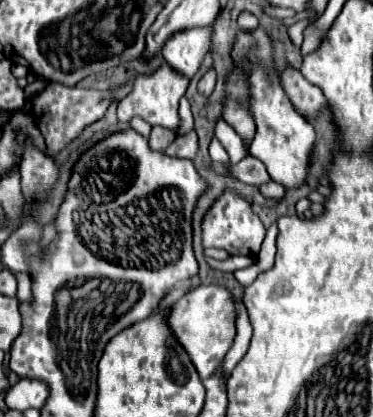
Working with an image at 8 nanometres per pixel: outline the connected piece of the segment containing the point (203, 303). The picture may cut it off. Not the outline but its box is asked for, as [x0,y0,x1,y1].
[167,285,235,379]

